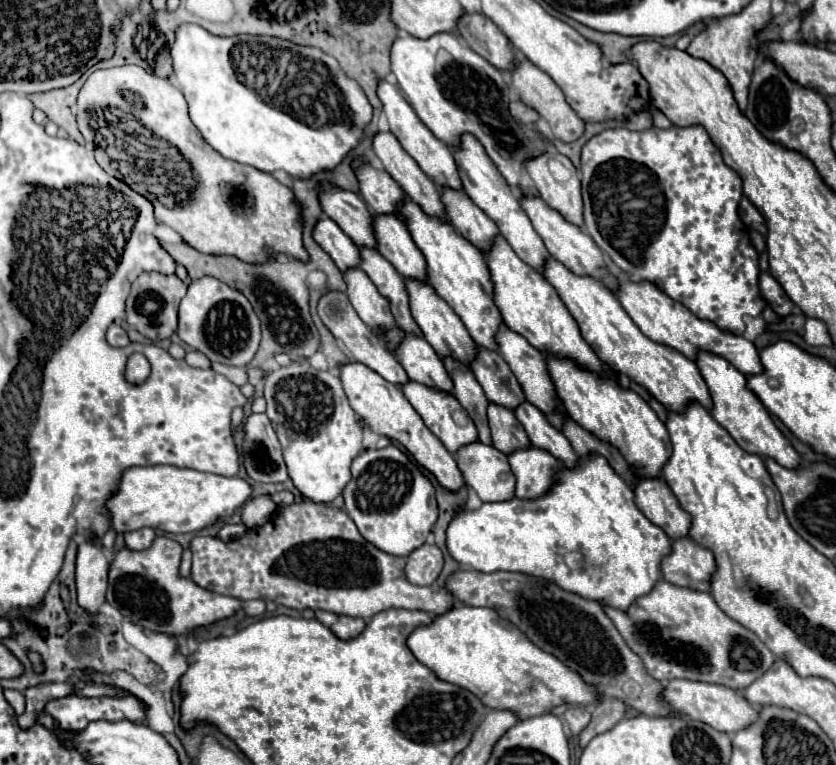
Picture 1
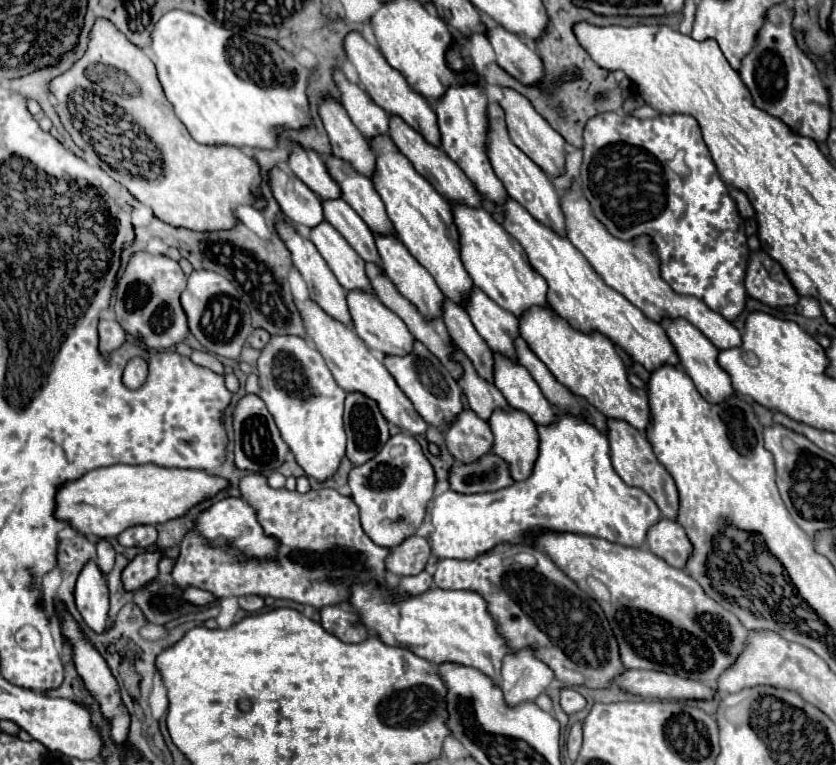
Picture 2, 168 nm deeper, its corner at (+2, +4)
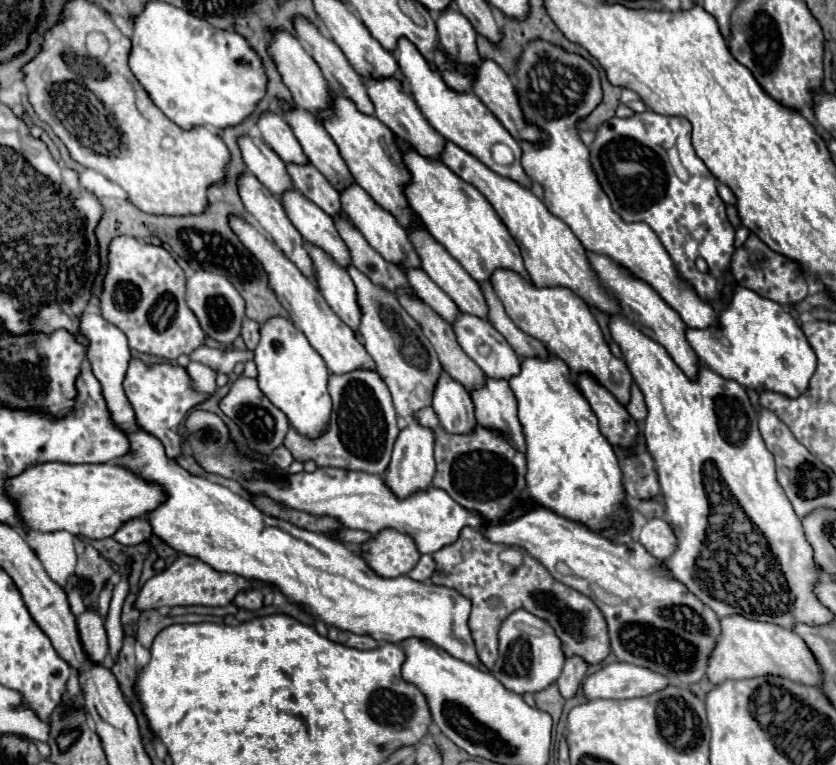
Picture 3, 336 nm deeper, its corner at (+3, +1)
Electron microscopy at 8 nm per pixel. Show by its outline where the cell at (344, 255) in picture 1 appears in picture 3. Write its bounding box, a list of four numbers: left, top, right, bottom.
[238,136,294,198]

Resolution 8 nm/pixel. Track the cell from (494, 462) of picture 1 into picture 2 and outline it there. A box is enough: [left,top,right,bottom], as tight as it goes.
[445,409,491,461]

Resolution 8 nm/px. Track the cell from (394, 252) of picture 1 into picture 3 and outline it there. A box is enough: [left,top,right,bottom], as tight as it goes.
[286,108,354,190]

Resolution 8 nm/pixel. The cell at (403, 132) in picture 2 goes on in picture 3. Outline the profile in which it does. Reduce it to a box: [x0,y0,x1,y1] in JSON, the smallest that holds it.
[366,78,446,160]

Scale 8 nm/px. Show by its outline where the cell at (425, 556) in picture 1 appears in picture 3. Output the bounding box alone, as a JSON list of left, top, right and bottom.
[362,530,420,578]

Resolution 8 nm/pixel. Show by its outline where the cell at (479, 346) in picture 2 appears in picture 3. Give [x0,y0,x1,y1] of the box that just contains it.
[406,270,458,324]

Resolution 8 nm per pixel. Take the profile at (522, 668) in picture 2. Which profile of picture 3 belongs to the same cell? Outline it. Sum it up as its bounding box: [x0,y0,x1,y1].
[492,610,564,694]

